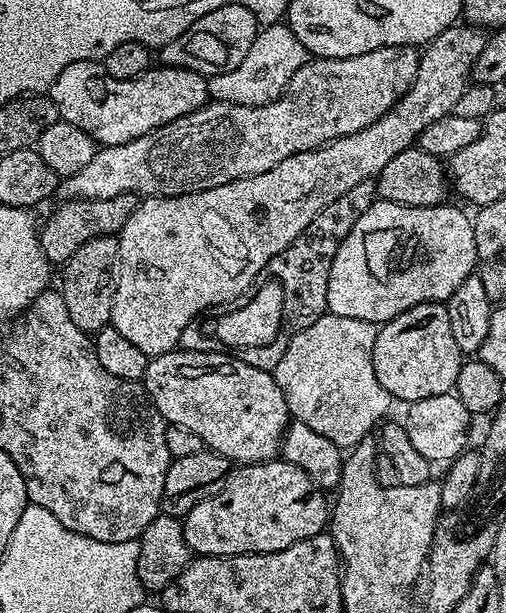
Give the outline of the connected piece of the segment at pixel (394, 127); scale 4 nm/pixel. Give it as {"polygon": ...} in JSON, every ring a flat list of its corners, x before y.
{"polygon":[[456,24,441,32,441,36,428,42,420,53,419,67,407,93,392,110,382,114,373,124,361,128,361,132,353,132,316,150,297,152,289,156,289,160,281,160,281,164,269,168,269,172,233,180,205,192,172,198,144,197,117,235,121,264,113,296,111,325,125,336,125,340,141,348,141,352,154,356,176,349,181,332,196,321,195,317,202,310,210,306,223,308,234,298,242,299,260,281,259,273,266,271,273,259,285,252,285,248,289,248,305,228,309,228,313,216,317,216,321,208,333,204,337,196,345,196,349,188,378,179,381,168,385,168,397,152,412,149,429,124,437,124,437,120,455,113,457,100,461,100,461,92,465,92,472,81,471,69,488,39,480,27,470,24]]}

